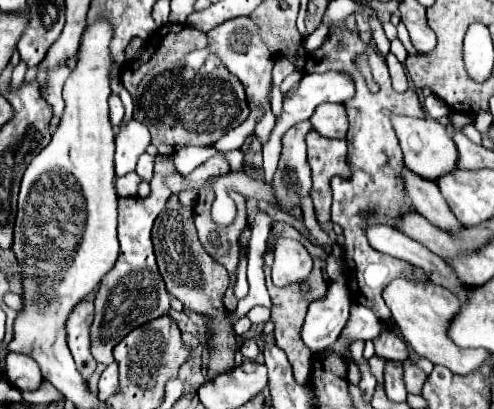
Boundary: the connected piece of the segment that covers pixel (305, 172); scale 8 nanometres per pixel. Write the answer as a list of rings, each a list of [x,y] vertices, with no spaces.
[[[301,121],[283,135],[283,153],[271,183],[283,211],[289,207],[299,207],[299,199],[311,191],[311,171],[305,153],[305,135],[309,129],[311,121]]]

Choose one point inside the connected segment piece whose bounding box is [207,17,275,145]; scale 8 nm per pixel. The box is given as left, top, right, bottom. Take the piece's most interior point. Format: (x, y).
(237, 42)

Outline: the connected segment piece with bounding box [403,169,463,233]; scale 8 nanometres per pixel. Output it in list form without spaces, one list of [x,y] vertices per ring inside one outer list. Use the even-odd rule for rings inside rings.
[[[405,169],[403,183],[405,183],[411,203],[425,219],[429,219],[429,223],[433,223],[441,231],[459,233],[463,229],[463,225],[457,221],[447,201],[439,193],[439,187],[435,181],[425,181],[419,175],[413,175],[413,171]]]

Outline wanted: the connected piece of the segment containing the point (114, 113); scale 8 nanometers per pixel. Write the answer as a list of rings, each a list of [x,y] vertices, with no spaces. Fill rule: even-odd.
[[[111,95],[109,97],[109,107],[111,107],[111,123],[117,127],[117,125],[121,125],[121,121],[123,121],[123,103],[121,103],[121,99],[119,99],[119,95]]]

